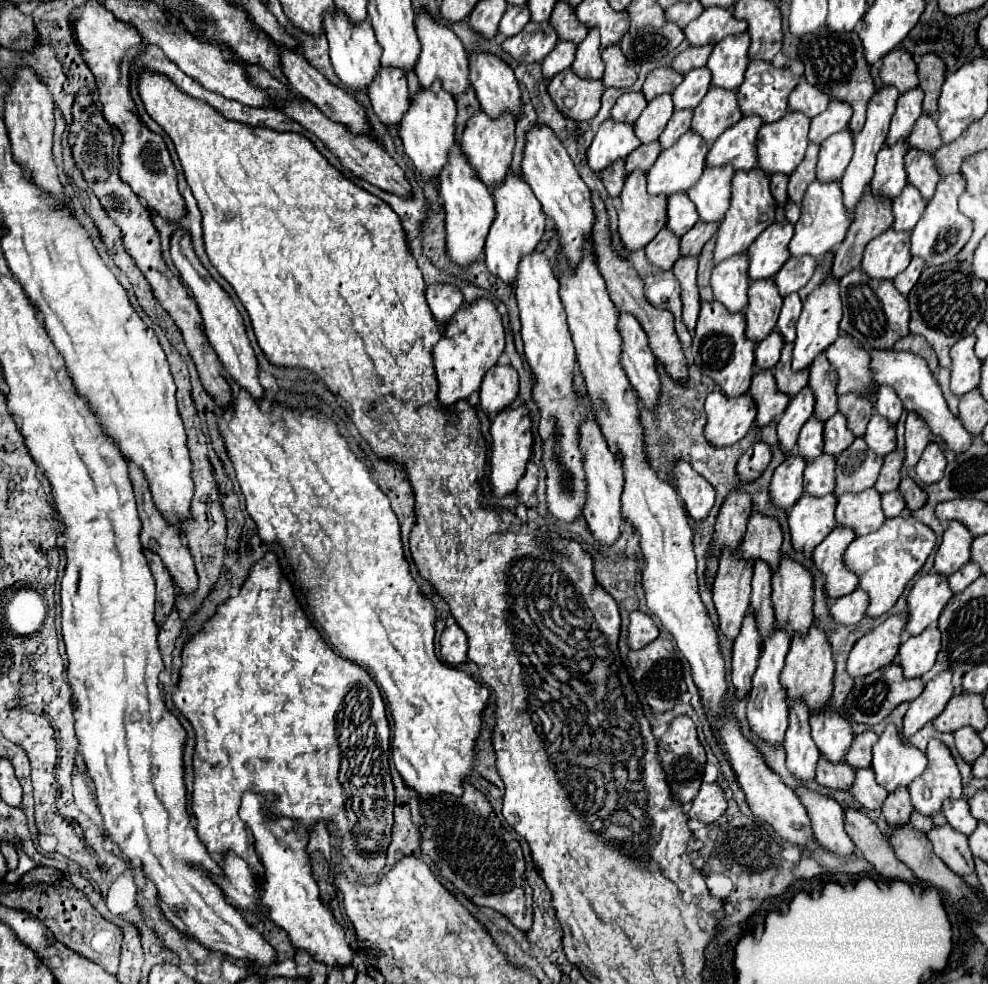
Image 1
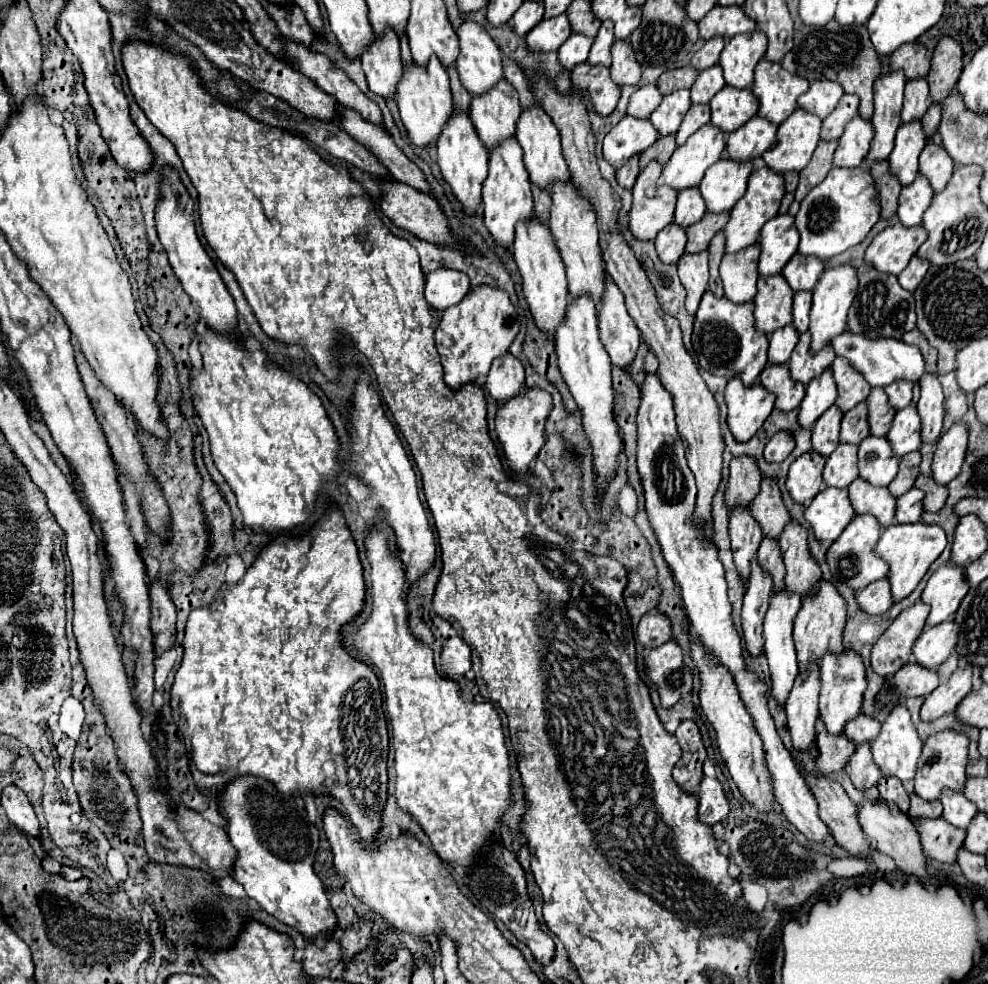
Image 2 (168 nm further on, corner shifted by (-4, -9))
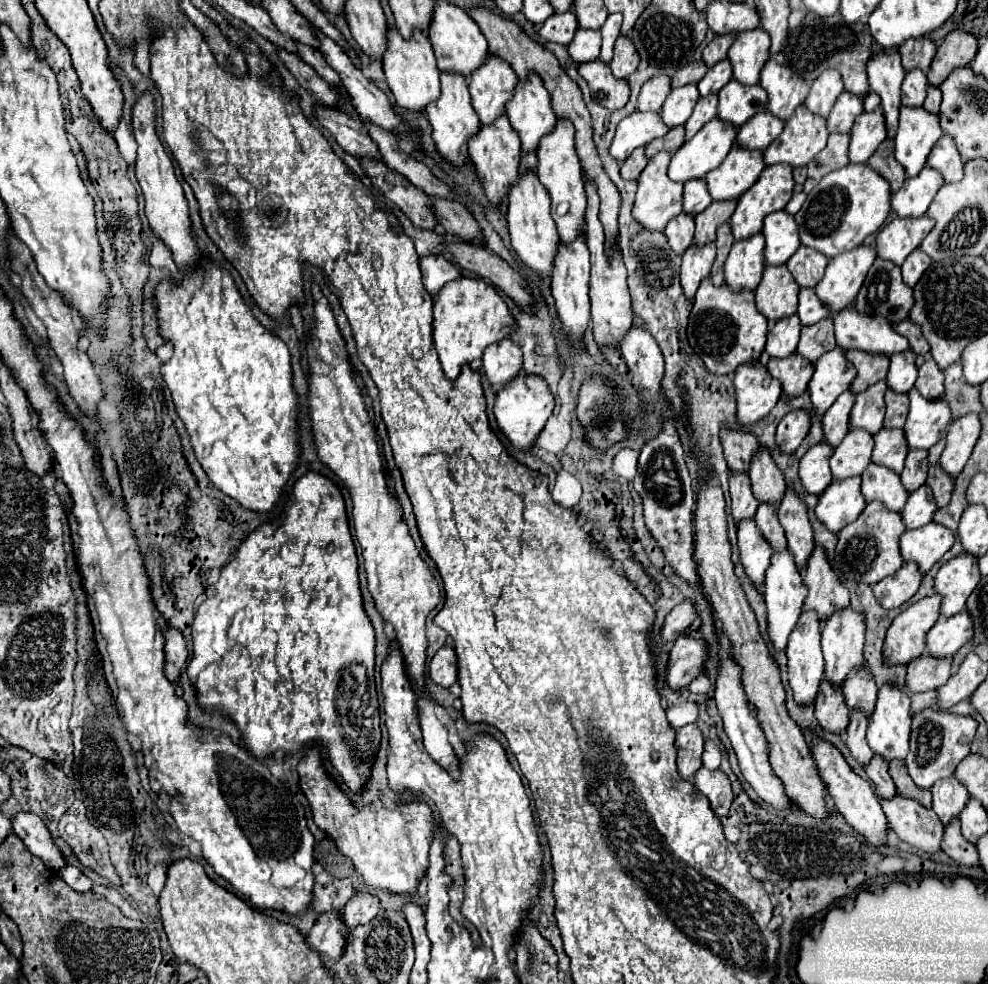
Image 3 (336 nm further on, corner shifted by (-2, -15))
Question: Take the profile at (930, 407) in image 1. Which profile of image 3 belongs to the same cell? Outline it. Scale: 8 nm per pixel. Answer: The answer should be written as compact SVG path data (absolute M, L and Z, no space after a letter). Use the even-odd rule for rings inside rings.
M854 305L844 307L834 315L834 327L836 343L846 351L862 349L892 357L894 353L908 349L908 341L892 329L888 319L858 313Z

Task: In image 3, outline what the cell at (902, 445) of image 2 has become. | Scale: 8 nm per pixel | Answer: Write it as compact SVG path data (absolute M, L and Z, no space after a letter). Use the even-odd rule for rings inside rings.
M916 389L910 391L910 413L904 425L910 449L930 449L940 441L942 431L950 425L950 405L946 399L924 399Z

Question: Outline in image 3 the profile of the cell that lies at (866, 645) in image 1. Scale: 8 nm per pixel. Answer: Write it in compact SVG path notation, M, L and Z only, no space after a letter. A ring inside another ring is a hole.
M928 595L912 603L890 625L884 641L884 659L888 663L910 663L926 649L926 633L940 617L940 595Z

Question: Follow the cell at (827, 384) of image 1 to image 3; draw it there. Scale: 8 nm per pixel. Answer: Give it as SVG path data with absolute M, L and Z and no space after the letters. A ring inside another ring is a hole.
M850 349L846 351L846 357L850 363L854 363L858 375L850 387L852 393L860 393L866 387L870 387L872 383L880 381L886 377L888 373L888 363L890 359L886 355L878 355L878 353L868 353L868 351L856 351Z

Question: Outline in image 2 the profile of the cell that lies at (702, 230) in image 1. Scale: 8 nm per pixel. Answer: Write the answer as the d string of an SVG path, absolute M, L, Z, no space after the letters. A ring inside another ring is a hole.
M706 213L702 217L702 221L694 223L690 229L686 229L686 235L688 235L688 243L686 243L686 249L684 253L688 255L696 255L700 251L706 251L712 237L724 229L724 225L728 223L728 213L718 213L718 215L712 215L712 213Z

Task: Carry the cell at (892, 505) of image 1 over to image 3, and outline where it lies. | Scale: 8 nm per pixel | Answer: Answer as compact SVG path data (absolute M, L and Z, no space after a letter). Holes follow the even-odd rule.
M928 485L918 487L916 491L910 493L904 509L902 509L902 519L906 523L906 529L918 529L922 525L928 525L936 513L936 501L932 497L932 491Z

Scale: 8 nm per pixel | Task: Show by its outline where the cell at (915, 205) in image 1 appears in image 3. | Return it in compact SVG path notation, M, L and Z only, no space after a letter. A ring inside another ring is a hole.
M926 165L916 177L908 177L904 185L892 193L892 209L898 217L920 217L928 211L934 195L942 187L940 171Z

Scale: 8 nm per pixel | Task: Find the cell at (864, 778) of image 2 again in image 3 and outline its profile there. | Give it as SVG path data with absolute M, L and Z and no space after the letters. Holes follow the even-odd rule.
M858 709L850 711L846 743L860 765L868 763L868 759L872 759L872 755L874 755L874 751L868 747L868 741L866 741L866 725L868 725L868 719L866 719L864 711L858 711Z

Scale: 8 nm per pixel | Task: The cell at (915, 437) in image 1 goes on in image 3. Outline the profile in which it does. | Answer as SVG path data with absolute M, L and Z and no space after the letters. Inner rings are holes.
M928 357L920 367L914 387L924 399L938 399L944 395L944 371L936 365L932 357Z

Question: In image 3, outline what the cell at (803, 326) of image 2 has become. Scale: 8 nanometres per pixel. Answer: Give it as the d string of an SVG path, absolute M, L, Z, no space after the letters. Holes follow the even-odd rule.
M800 289L800 305L798 305L798 317L802 325L812 325L818 323L820 319L830 317L832 313L828 307L818 299L814 289Z

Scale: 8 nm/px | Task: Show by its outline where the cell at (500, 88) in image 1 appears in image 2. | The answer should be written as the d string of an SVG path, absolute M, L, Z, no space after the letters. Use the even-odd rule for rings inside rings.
M466 21L456 33L460 39L460 55L456 65L460 81L470 93L484 95L504 79L502 53L478 23Z

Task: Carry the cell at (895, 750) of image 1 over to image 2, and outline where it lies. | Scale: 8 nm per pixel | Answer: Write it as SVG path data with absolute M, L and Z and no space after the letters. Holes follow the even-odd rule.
M896 705L872 743L874 763L882 775L910 781L916 777L920 753L922 741L910 721L910 713L904 705Z

